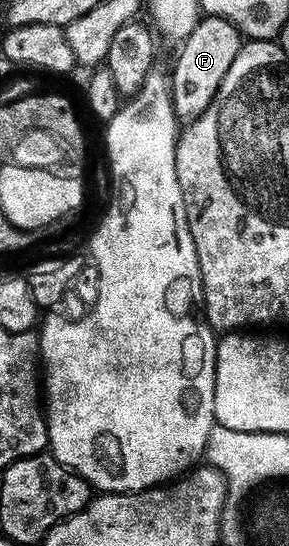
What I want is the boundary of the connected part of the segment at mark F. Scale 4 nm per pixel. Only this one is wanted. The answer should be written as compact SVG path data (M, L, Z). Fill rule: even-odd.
M220 16L199 17L197 24L187 38L181 39L178 59L174 62L174 71L169 71L170 99L174 105L174 114L183 123L189 124L201 116L204 108L212 104L236 52L244 44L244 36L231 22Z

